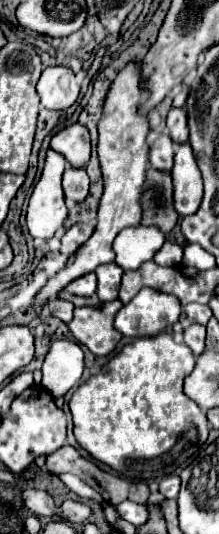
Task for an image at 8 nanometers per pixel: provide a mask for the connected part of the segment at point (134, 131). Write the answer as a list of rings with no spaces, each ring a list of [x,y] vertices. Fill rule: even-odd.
[[[128,62],[110,84],[110,90],[104,100],[102,118],[98,122],[98,160],[104,178],[104,194],[98,206],[98,226],[90,236],[90,240],[76,254],[68,258],[66,268],[56,276],[52,276],[46,282],[46,286],[36,294],[36,302],[34,302],[36,308],[48,302],[52,296],[56,296],[60,290],[64,290],[68,282],[96,270],[96,266],[114,262],[116,256],[112,254],[112,242],[116,234],[128,226],[140,226],[140,218],[142,218],[140,198],[144,194],[146,172],[150,166],[148,162],[150,146],[146,142],[150,124],[146,114],[140,110],[144,98],[148,96],[148,90],[142,88],[140,82],[142,82],[142,62]]]

